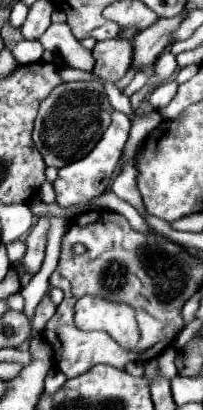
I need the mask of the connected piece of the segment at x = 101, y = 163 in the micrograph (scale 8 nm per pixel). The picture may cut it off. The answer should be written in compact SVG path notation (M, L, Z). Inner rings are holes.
M114 111L112 113L112 123L110 127L104 131L100 143L80 161L74 161L72 165L66 165L58 171L58 179L54 181L54 191L56 191L56 203L62 209L72 209L76 207L78 213L86 213L90 211L90 203L96 195L102 195L114 177L114 169L120 161L124 143L128 141L128 131L126 131L126 115Z

